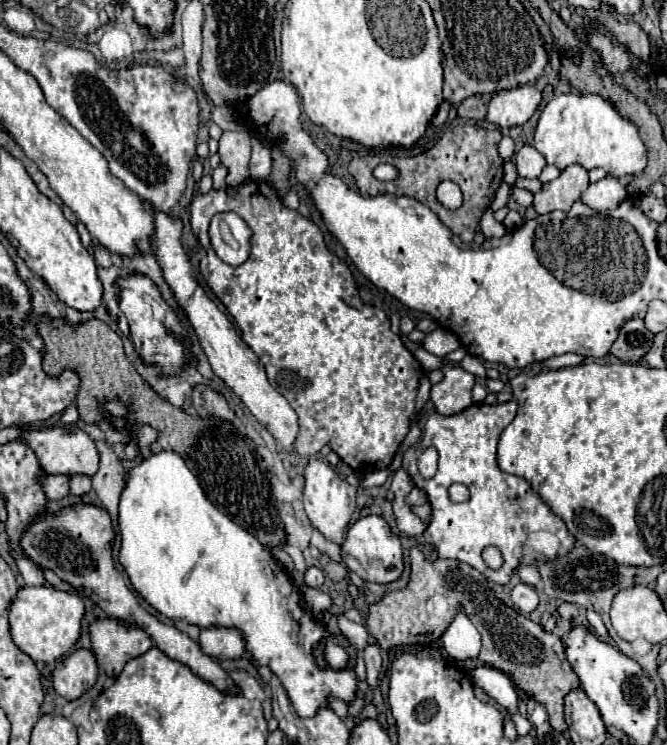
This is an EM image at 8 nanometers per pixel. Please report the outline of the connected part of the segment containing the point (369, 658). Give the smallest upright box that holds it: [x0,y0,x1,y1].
[363,643,381,687]

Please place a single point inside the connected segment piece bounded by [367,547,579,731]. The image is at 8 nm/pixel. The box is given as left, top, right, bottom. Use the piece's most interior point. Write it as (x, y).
(419, 614)

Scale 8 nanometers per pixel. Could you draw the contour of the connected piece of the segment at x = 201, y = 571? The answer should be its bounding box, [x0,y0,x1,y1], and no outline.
[101,401,357,717]

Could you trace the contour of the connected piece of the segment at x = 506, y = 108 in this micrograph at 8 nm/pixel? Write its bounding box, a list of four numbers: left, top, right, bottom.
[485,85,541,129]

